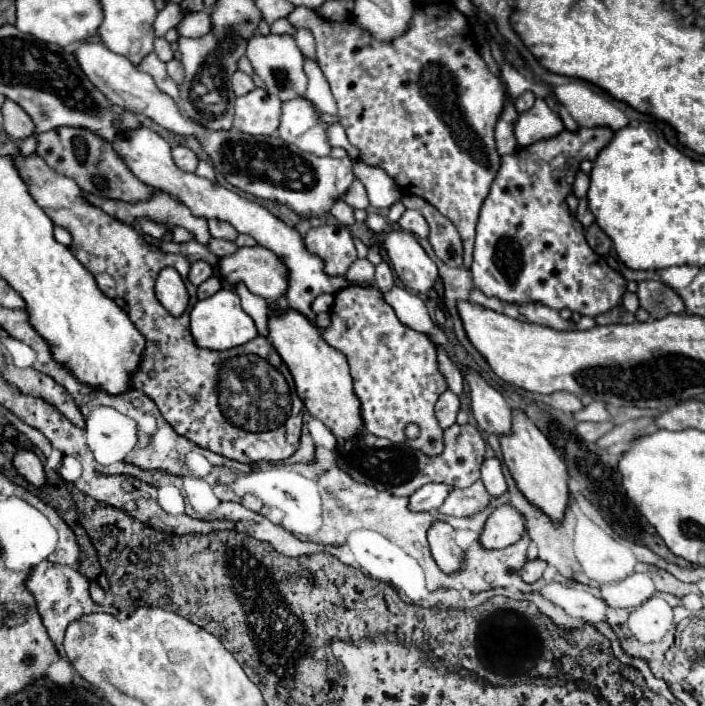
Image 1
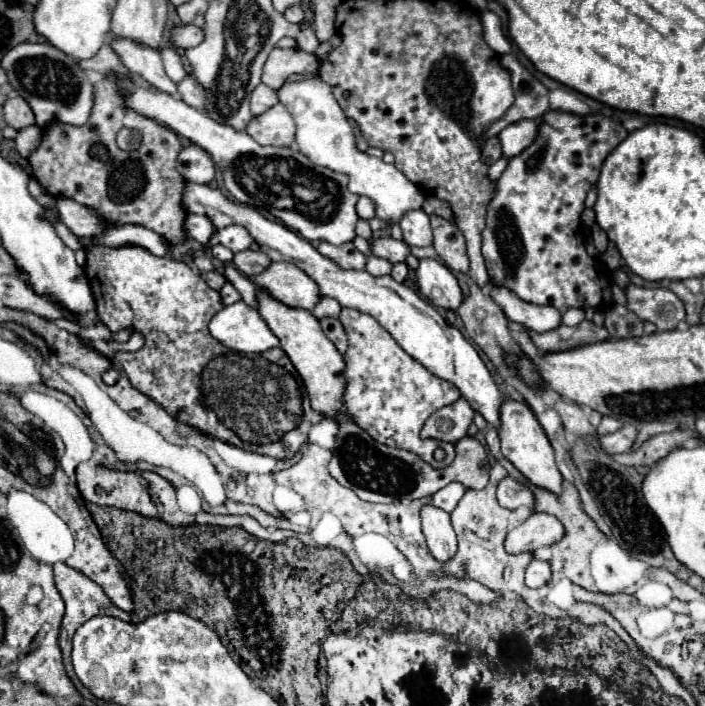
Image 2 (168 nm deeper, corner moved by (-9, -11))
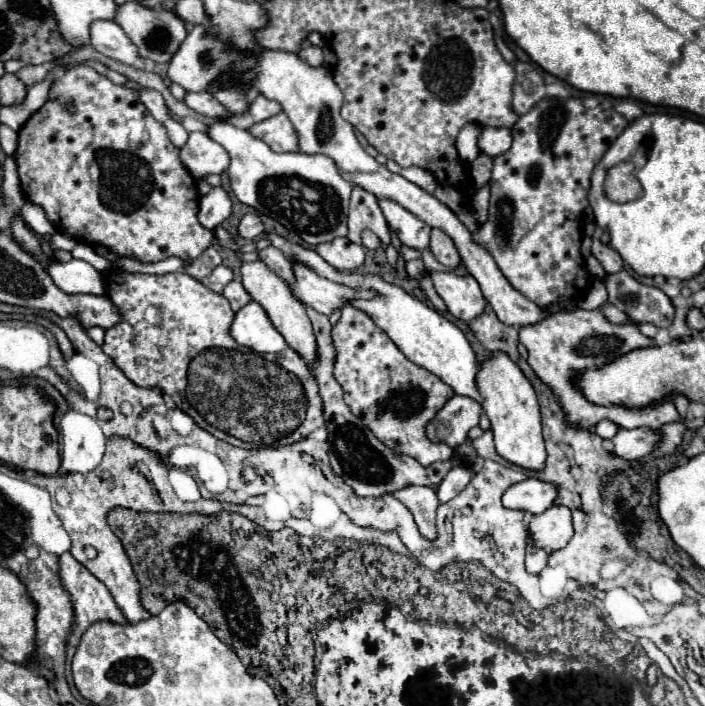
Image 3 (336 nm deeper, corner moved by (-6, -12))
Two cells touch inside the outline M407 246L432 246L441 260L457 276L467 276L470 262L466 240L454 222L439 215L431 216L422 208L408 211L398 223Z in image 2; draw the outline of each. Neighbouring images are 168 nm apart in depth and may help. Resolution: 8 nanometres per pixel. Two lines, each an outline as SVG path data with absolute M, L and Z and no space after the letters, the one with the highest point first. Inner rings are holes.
M422 208L405 213L398 225L402 229L402 240L407 246L432 246L433 232L430 215Z
M439 215L430 216L433 232L433 243L437 259L441 260L457 276L467 276L470 262L466 240L454 222Z

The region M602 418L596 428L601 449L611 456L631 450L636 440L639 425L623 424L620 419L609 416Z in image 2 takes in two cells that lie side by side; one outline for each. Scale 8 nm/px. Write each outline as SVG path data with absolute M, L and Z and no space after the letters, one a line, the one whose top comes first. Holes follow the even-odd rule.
M603 416L599 426L596 428L596 435L607 435L608 433L613 433L614 431L618 431L621 427L624 426L623 422L620 419Z
M624 424L618 431L597 436L599 445L603 451L606 451L611 456L626 453L634 445L638 429L639 425Z

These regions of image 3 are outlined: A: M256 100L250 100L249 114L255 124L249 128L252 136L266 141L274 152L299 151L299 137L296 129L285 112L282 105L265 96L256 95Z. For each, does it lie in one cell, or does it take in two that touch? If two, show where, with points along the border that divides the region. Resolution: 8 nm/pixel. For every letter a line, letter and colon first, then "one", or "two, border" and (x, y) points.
A: two, border (282, 111), (268, 117), (255, 123)

